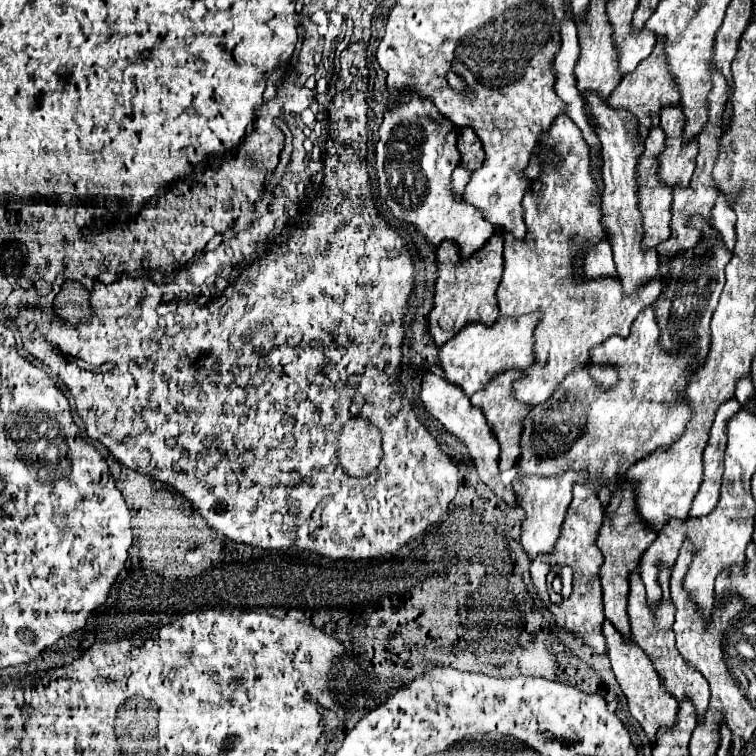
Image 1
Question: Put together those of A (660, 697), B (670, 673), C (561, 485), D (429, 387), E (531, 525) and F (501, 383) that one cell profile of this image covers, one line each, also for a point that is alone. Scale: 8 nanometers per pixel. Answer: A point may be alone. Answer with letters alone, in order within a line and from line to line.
A
B
C E
D
F

